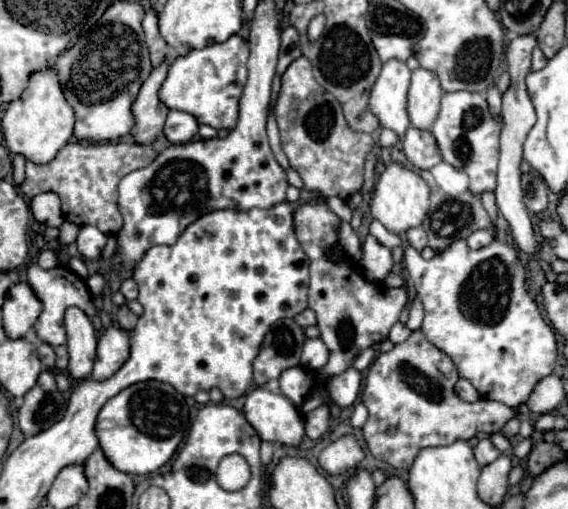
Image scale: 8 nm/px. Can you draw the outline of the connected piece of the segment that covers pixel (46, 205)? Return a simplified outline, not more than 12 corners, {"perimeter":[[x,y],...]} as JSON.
{"perimeter":[[53,192],[31,200],[33,218],[59,228],[63,224],[61,202]]}

